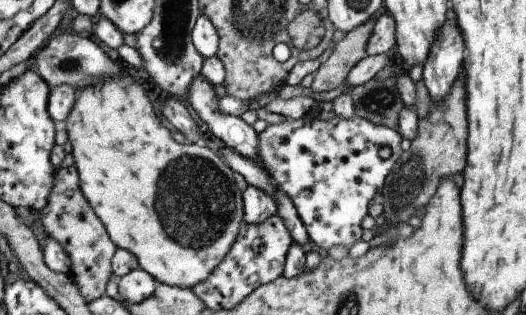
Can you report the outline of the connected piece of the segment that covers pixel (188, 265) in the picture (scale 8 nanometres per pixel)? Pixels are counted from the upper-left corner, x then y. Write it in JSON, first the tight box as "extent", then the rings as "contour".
{"extent":[66,71,244,288],"contour":[[[125,71],[114,78],[100,79],[100,82],[93,82],[88,86],[81,86],[75,89],[76,98],[73,107],[66,117],[66,131],[68,140],[72,145],[72,155],[74,166],[77,168],[79,185],[82,194],[93,208],[95,215],[105,226],[111,241],[119,248],[130,251],[138,261],[140,267],[150,273],[157,283],[170,286],[183,286],[192,288],[201,283],[205,278],[209,278],[210,273],[221,263],[221,260],[229,253],[234,239],[237,237],[241,220],[244,219],[244,203],[242,191],[237,188],[233,179],[233,170],[228,163],[214,153],[204,144],[179,144],[171,136],[171,132],[161,121],[161,117],[155,113],[153,104],[145,94],[146,83],[142,76],[135,75],[131,71]]]}

